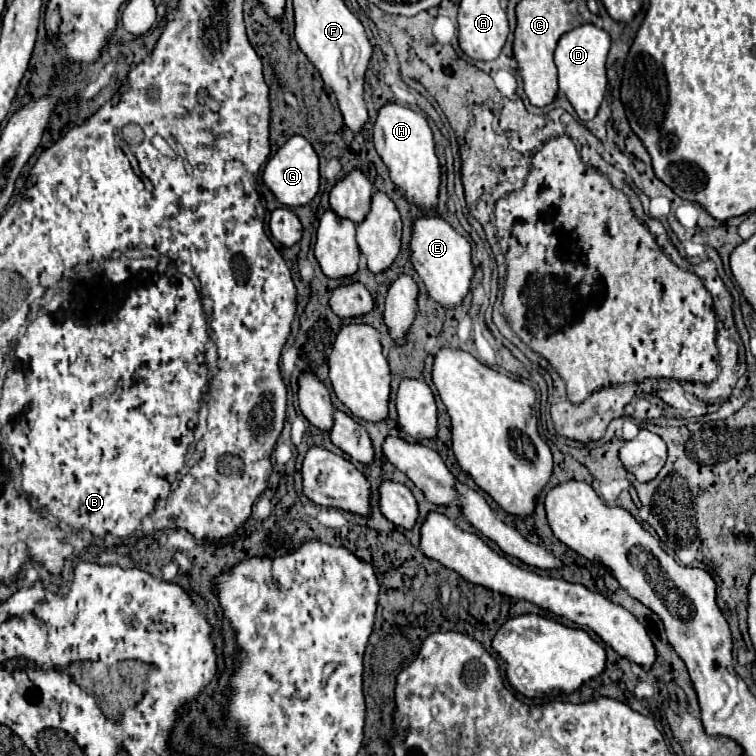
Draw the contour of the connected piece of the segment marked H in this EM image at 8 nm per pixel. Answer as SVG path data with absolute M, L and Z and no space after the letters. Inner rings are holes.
M384 104L378 110L372 134L374 146L384 164L390 168L390 178L400 188L400 192L416 206L422 206L426 210L436 208L440 188L440 164L434 152L434 138L426 118L400 104Z

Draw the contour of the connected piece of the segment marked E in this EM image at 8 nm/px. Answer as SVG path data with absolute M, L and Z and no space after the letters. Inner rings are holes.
M420 216L414 220L412 238L410 238L410 260L414 270L426 284L428 294L436 302L440 302L440 306L454 308L462 304L462 298L470 292L470 282L474 276L470 244L444 218Z

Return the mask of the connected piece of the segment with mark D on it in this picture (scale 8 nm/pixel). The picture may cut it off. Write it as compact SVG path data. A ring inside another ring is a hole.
M582 24L558 40L554 62L558 68L560 90L570 100L574 112L580 120L592 120L600 108L600 102L606 92L606 56L610 50L610 36L606 30L596 28L594 24Z

